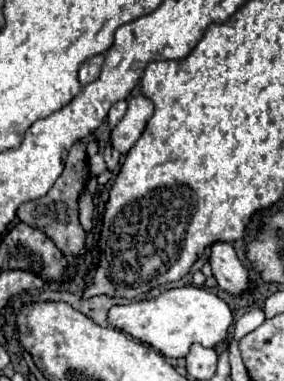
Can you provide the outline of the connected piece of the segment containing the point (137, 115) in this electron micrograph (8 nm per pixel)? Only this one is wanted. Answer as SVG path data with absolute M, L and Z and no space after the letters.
M138 95L128 99L128 111L122 117L122 121L112 129L110 141L120 153L128 153L130 147L140 139L148 119L152 117L152 101Z

